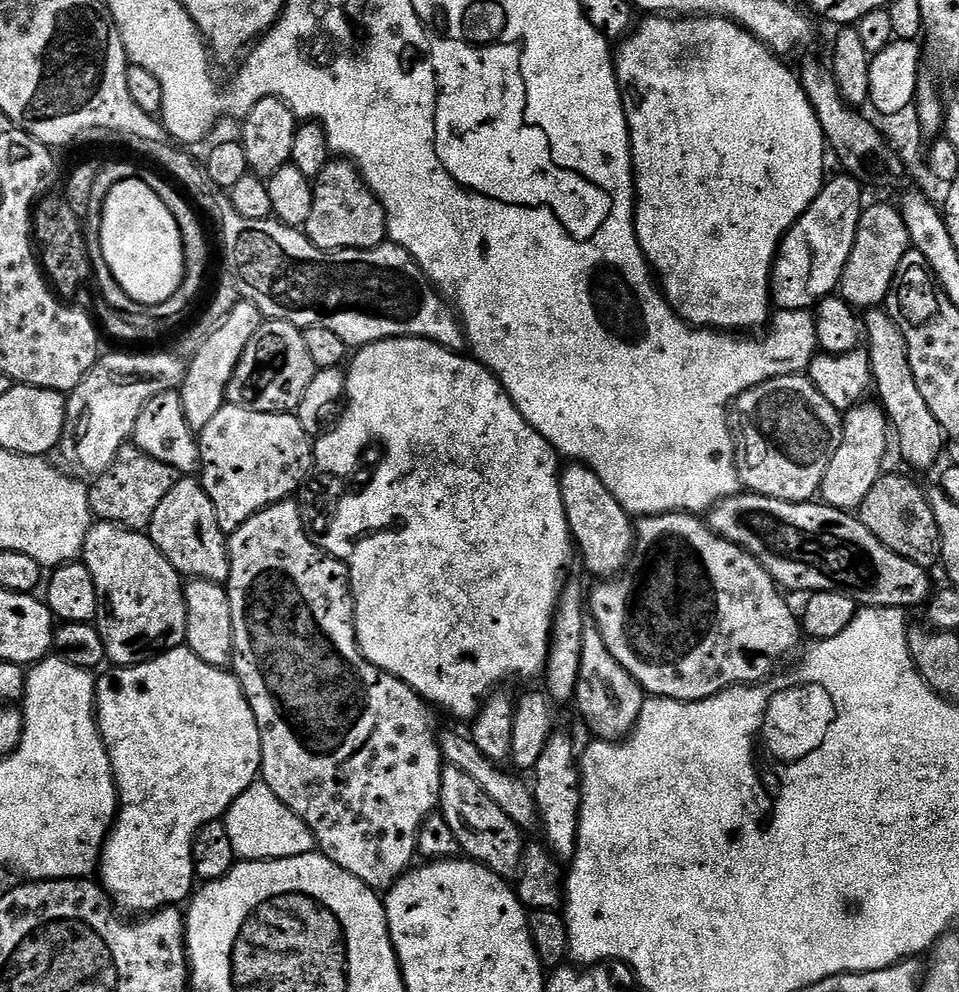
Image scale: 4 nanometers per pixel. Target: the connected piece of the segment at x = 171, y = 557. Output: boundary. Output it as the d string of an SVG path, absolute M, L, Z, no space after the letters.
M180 478L173 483L158 510L154 510L154 518L150 518L146 534L181 577L209 580L215 584L227 581L230 574L228 536L218 526L214 506L199 479Z

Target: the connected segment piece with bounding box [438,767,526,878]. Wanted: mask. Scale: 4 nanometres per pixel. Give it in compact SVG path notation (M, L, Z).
M449 767L441 771L438 812L454 832L460 851L467 859L485 864L494 874L505 878L515 877L519 872L525 833L472 781L470 774L462 774L462 770Z

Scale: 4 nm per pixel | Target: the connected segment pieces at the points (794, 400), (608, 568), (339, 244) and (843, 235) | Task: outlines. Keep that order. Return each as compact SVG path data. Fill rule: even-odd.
M804 374L776 376L741 392L730 416L741 485L758 496L795 504L811 501L822 486L841 423L841 412L818 394Z
M572 462L560 473L560 489L562 490L562 506L566 510L568 528L572 532L575 551L584 559L584 564L596 578L611 578L623 571L632 555L634 547L634 520L625 508L606 490L602 478L594 474L591 468L579 462Z
M336 158L323 168L312 184L312 213L302 229L314 246L336 252L340 248L376 248L385 243L388 221L379 199L364 183L356 165Z
M839 174L827 181L814 198L811 206L794 221L790 231L784 235L780 249L776 251L776 261L772 263L772 303L777 309L812 310L820 301L833 295L840 287L842 270L846 270L846 262L850 258L850 250L854 250L854 238L858 234L858 222L862 211L860 204L861 181L855 176Z

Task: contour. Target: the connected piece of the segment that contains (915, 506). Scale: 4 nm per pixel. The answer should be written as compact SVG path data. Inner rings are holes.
M882 474L878 482L870 489L870 494L860 503L858 518L894 554L914 562L918 566L929 570L935 569L940 559L940 531L932 513L932 506L928 502L925 489L920 489L912 480L904 476L888 476Z

